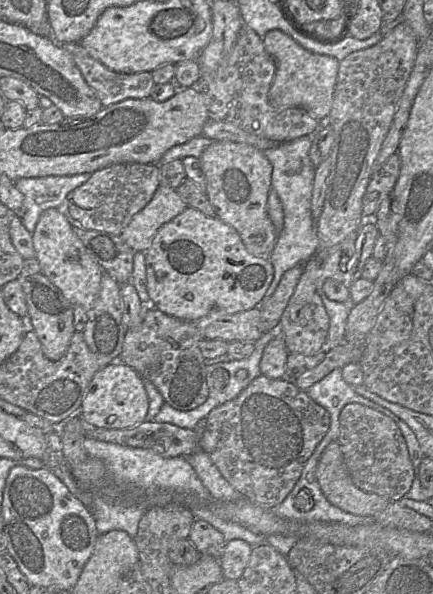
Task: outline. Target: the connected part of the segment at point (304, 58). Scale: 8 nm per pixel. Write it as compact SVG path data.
M271 30L263 38L266 52L276 63L276 72L268 99L277 109L302 108L315 119L327 117L332 109L333 95L340 62L331 56L313 53L280 30Z

